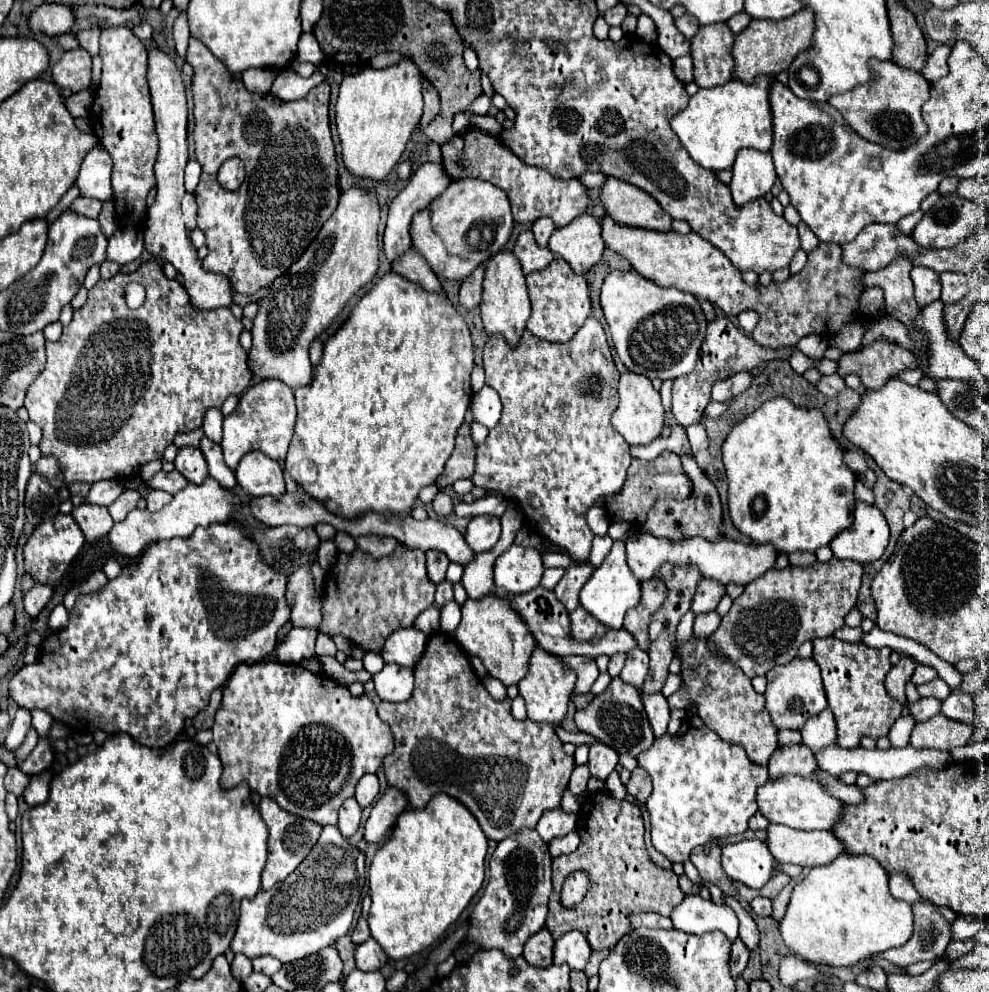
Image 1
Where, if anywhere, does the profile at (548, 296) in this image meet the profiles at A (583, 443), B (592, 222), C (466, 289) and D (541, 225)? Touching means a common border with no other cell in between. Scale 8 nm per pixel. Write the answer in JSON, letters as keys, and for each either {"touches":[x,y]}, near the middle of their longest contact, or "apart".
{"A":{"touches":[556,341]},"B":{"touches":[569,265]},"C":"apart","D":"apart"}

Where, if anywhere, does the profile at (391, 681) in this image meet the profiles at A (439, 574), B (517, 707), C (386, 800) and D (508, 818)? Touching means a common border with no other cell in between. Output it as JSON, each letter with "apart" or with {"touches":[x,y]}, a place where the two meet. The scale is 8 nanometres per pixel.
{"A":"apart","B":"apart","C":"apart","D":{"touches":[409,696]}}

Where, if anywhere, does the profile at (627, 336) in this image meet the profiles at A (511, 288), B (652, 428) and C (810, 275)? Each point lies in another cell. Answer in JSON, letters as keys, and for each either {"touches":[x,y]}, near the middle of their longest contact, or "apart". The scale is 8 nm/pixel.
{"A":"apart","B":{"touches":[641,375]},"C":{"touches":[663,286]}}

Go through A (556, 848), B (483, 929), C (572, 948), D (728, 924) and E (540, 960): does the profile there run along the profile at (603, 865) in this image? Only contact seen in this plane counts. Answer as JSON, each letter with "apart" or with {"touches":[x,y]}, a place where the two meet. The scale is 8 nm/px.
{"A":{"touches":[575,848]},"B":{"touches":[550,893]},"C":{"touches":[581,933]},"D":{"touches":[676,905]},"E":{"touches":[550,932]}}

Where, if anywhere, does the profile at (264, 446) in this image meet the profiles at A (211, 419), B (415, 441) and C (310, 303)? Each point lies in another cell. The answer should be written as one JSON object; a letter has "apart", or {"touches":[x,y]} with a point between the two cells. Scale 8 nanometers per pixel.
{"A":{"touches":[222,429]},"B":{"touches":[294,424]},"C":{"touches":[277,379]}}

